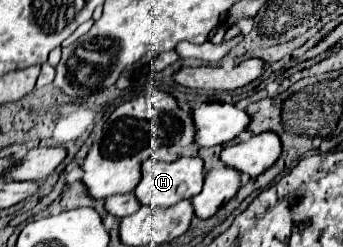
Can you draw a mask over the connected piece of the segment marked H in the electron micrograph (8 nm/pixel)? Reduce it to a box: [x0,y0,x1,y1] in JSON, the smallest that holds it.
[133,158,203,206]

